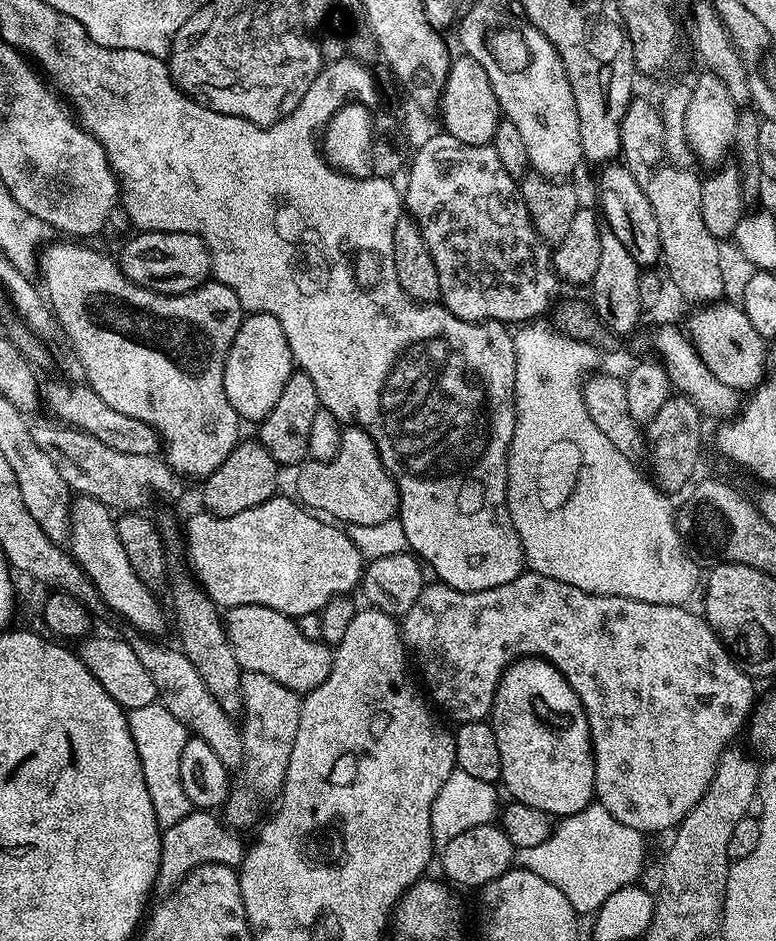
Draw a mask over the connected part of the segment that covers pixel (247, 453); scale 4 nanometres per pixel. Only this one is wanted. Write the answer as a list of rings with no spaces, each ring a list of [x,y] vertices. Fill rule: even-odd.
[[[241,439],[236,448],[220,460],[218,470],[214,470],[203,481],[203,507],[216,516],[242,514],[242,510],[250,510],[277,495],[276,471],[276,460],[270,458],[270,450],[266,450],[266,446],[262,446],[259,439]]]

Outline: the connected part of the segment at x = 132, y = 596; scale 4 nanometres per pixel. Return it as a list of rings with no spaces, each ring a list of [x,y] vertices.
[[[80,496],[73,503],[71,510],[72,526],[70,529],[71,555],[80,569],[90,578],[90,582],[103,598],[105,607],[117,612],[137,633],[149,638],[160,638],[164,627],[169,627],[170,620],[164,617],[164,608],[159,604],[157,593],[150,591],[138,578],[134,566],[130,566],[130,558],[126,558],[126,550],[118,538],[113,509],[102,502]]]

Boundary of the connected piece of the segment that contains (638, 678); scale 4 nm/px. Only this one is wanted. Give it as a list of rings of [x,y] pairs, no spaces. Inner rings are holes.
[[[525,570],[518,578],[514,578],[514,582],[506,582],[506,586],[494,586],[490,590],[477,592],[454,590],[449,584],[439,582],[425,583],[422,594],[418,596],[418,602],[410,606],[410,610],[399,621],[399,625],[404,634],[405,649],[414,657],[415,663],[416,660],[420,663],[420,672],[424,675],[424,684],[428,687],[427,695],[431,703],[441,713],[449,712],[460,724],[488,720],[491,717],[494,694],[498,690],[500,678],[508,669],[508,665],[515,660],[539,658],[550,661],[564,675],[566,682],[570,682],[574,694],[578,694],[588,719],[594,754],[595,799],[606,810],[610,810],[610,814],[614,814],[614,818],[618,818],[622,826],[630,826],[639,832],[651,834],[651,832],[664,832],[667,828],[668,831],[675,829],[677,824],[684,821],[686,814],[690,814],[690,810],[700,801],[702,794],[706,794],[721,754],[735,741],[732,739],[735,738],[736,731],[747,720],[749,723],[754,712],[754,701],[757,699],[756,692],[752,689],[753,677],[737,663],[731,651],[724,647],[724,641],[716,635],[703,615],[696,613],[695,616],[692,612],[684,611],[688,610],[681,610],[670,604],[638,602],[634,598],[621,596],[599,596],[593,592],[578,590],[578,586],[570,586],[566,582],[558,582],[554,578],[546,578],[537,572]]]

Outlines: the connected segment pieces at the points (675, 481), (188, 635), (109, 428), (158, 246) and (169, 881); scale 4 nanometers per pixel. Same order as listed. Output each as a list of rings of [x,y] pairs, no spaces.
[[[683,394],[669,396],[662,410],[647,421],[646,439],[650,460],[656,463],[657,476],[654,476],[654,480],[665,493],[673,494],[679,488],[689,487],[688,479],[695,474],[696,463],[700,460],[700,421],[702,415],[698,406]]]
[[[191,579],[184,580],[176,588],[172,600],[176,603],[176,620],[174,616],[174,628],[180,631],[179,647],[182,649],[184,656],[190,658],[190,662],[194,662],[194,670],[198,670],[198,674],[202,674],[202,682],[206,682],[206,690],[210,690],[210,694],[214,694],[214,702],[218,702],[218,706],[222,706],[222,710],[226,710],[226,714],[233,718],[243,717],[244,703],[242,702],[242,678],[244,672],[241,669],[238,658],[234,658],[234,650],[228,641],[228,631],[224,628],[221,609],[216,607],[216,603],[210,599],[201,589],[200,585]]]
[[[52,380],[42,388],[42,404],[45,409],[53,412],[55,419],[65,426],[80,429],[80,431],[98,438],[98,442],[106,442],[114,450],[122,454],[157,455],[161,450],[162,441],[159,434],[146,422],[138,422],[138,418],[130,418],[130,414],[121,414],[98,398],[98,394],[87,383],[63,384],[60,380]]]
[[[140,232],[128,241],[129,244],[118,255],[118,263],[130,282],[167,296],[192,292],[200,285],[209,283],[212,256],[202,238],[189,232]]]
[[[192,810],[180,822],[176,822],[160,833],[160,865],[156,875],[155,891],[167,894],[196,868],[203,864],[224,864],[239,869],[244,860],[246,840],[235,828],[229,828],[219,815],[208,810]]]

